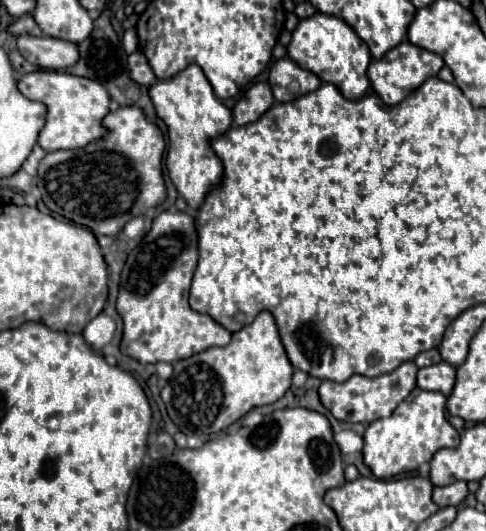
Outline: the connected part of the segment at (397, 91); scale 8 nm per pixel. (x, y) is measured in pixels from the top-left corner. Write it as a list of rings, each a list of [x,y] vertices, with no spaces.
[[[401,42],[399,46],[395,46],[393,50],[389,50],[383,58],[379,60],[371,60],[371,66],[367,70],[367,76],[371,80],[373,90],[381,96],[381,100],[387,106],[395,106],[399,104],[409,92],[413,92],[415,88],[419,88],[427,78],[433,78],[439,74],[439,70],[443,68],[443,60],[441,56],[437,56],[435,52],[423,50],[419,46],[413,46],[411,42]]]

